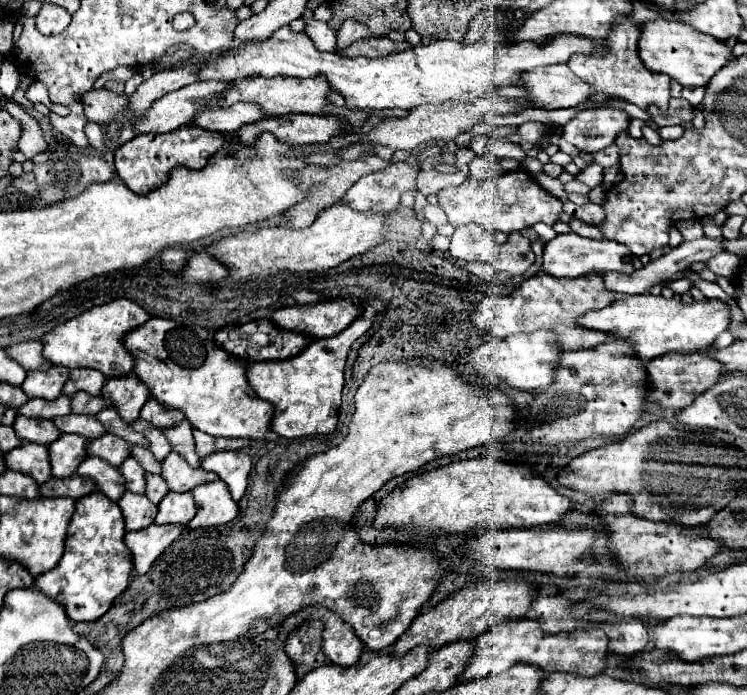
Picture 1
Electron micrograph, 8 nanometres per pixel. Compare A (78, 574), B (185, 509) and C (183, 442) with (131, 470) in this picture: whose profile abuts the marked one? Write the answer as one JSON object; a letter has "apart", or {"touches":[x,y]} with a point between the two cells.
{"A":"apart","B":"apart","C":"apart"}

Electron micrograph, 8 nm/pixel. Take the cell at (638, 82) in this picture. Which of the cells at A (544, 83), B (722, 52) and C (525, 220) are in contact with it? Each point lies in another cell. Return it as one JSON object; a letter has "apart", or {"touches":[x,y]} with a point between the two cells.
{"A":{"touches":[581,78]},"B":{"touches":[642,61]},"C":"apart"}

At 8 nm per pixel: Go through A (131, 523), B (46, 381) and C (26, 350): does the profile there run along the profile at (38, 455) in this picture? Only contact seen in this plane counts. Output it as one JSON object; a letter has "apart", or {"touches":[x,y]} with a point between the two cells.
{"A":"apart","B":"apart","C":"apart"}

